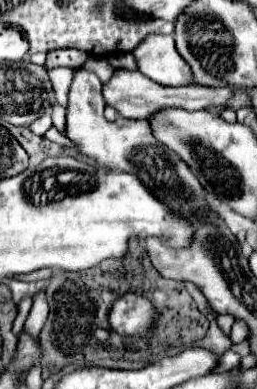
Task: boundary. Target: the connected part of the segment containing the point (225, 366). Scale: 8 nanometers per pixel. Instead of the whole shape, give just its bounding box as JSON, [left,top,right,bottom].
[211,349,241,373]

